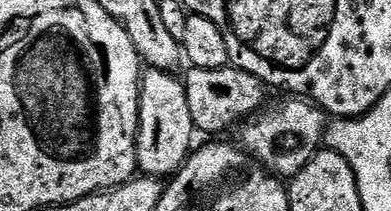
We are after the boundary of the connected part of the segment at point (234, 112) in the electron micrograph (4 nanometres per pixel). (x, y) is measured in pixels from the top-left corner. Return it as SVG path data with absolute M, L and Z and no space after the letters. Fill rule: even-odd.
M227 68L225 70L195 70L187 69L187 74L184 74L184 85L186 87L186 95L188 96L188 112L192 112L192 120L194 121L195 131L202 130L206 136L218 136L225 126L230 126L241 123L243 120L259 113L263 109L262 101L268 93L267 87L256 76L252 76L248 72L237 68Z

